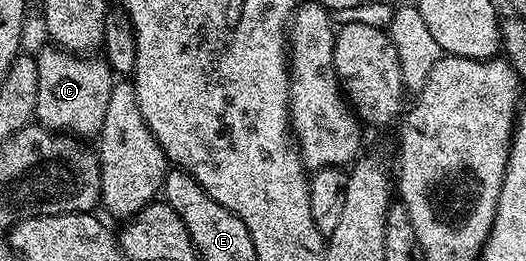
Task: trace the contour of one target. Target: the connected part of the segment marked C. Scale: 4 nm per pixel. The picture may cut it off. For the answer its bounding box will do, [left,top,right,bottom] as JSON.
[34,46,116,138]

